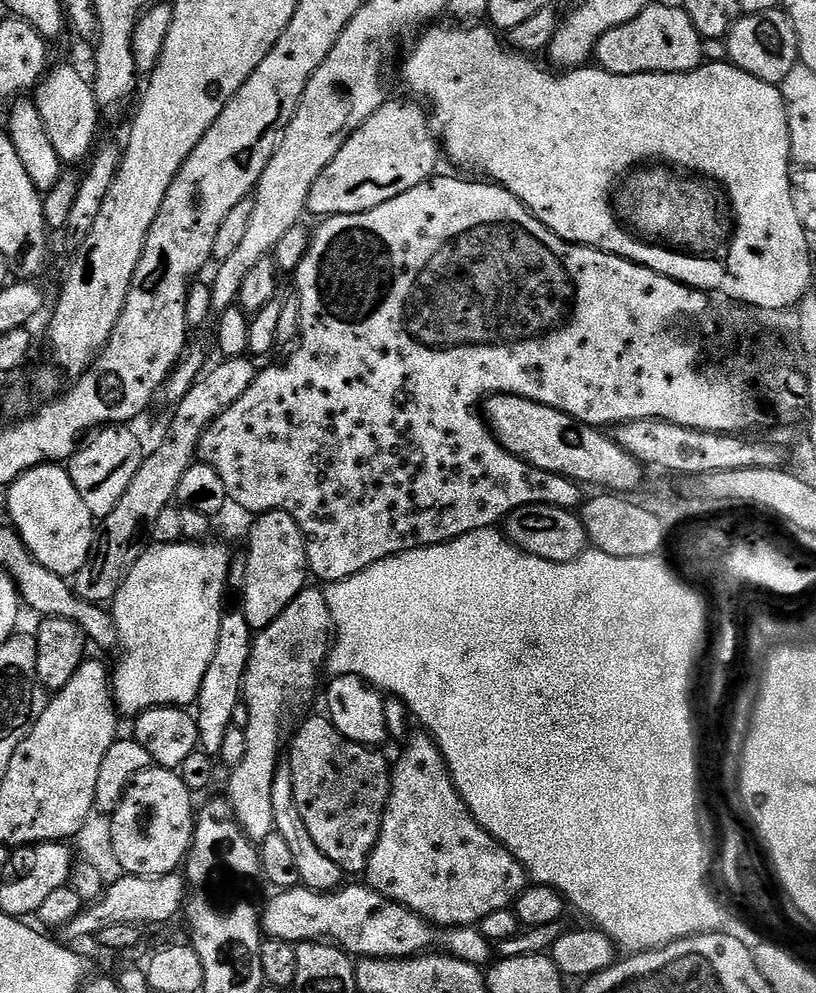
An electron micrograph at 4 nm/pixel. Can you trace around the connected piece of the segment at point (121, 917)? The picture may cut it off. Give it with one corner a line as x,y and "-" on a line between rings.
179,871
171,872
165,876
129,876
117,875
117,880
107,885
104,895
94,903
81,907
80,913
64,925
63,939
84,940
95,938
106,926
115,924
164,924
175,916
181,915
186,895
186,881

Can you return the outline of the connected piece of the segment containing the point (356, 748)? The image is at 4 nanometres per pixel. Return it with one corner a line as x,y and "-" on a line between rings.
327,715
312,716
300,724
296,737
292,740
292,749
286,752
286,767
294,778
294,802
310,838
314,838
318,850
334,862
345,874
363,873
368,866
368,855
380,837
382,818
388,805
388,795
392,789
390,760
375,747
359,744
346,738
328,719

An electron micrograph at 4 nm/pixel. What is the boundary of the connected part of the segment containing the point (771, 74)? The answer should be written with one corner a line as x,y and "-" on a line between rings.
779,7
765,12
741,14
734,22
734,26
730,26
726,43
728,45
727,63
746,74
754,74
754,78
762,78
762,82
770,82
777,86
784,83
786,74
790,74
790,70
796,68
800,59
798,38
792,19

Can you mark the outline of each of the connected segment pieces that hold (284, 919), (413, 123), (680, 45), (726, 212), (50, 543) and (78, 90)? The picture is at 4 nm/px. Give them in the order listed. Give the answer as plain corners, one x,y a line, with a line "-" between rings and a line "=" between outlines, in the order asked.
364,882
345,883
335,892
312,892
297,886
277,891
275,895
260,913
260,926
269,940
285,940
294,945
308,940
331,942
353,958
369,960
406,960
435,950
481,970
494,960
494,945
481,934
479,927
441,928
430,924
417,912
387,900
=
385,99
384,105
374,110
374,114
354,130
342,150
334,154
334,162
318,174
318,182
310,186
307,211
313,212
316,218
362,214
432,179
437,171
436,163
442,160
442,148
432,130
429,113
416,104
=
654,2
649,8
642,10
642,14
638,14
638,18
602,34
596,43
594,60
599,67
619,76
642,74
643,72
693,72
704,60
702,38
694,26
694,22
690,22
690,18
685,14
683,7
671,8
668,4
=
644,166
633,171
617,187
614,193
614,207
621,225
639,239
649,244
667,246
684,254
716,252
720,247
721,251
729,243
734,231
734,213
731,204
728,203
728,194
723,188
715,183
681,174
668,166
=
40,464
23,472
9,484
8,516
10,524
31,556
43,567
65,578
75,577
86,562
94,539
94,518
82,502
82,494
74,490
67,467
60,464
=
53,63
45,71
44,77
36,85
34,99
38,114
42,114
42,122
46,126
46,134
50,134
50,143
54,145
54,151
58,154
61,165
68,166
68,164
78,163
79,160
87,161
89,159
90,153
98,140
96,127
100,124
102,109
96,103
96,95
92,89
89,77
84,77
72,64
55,64

